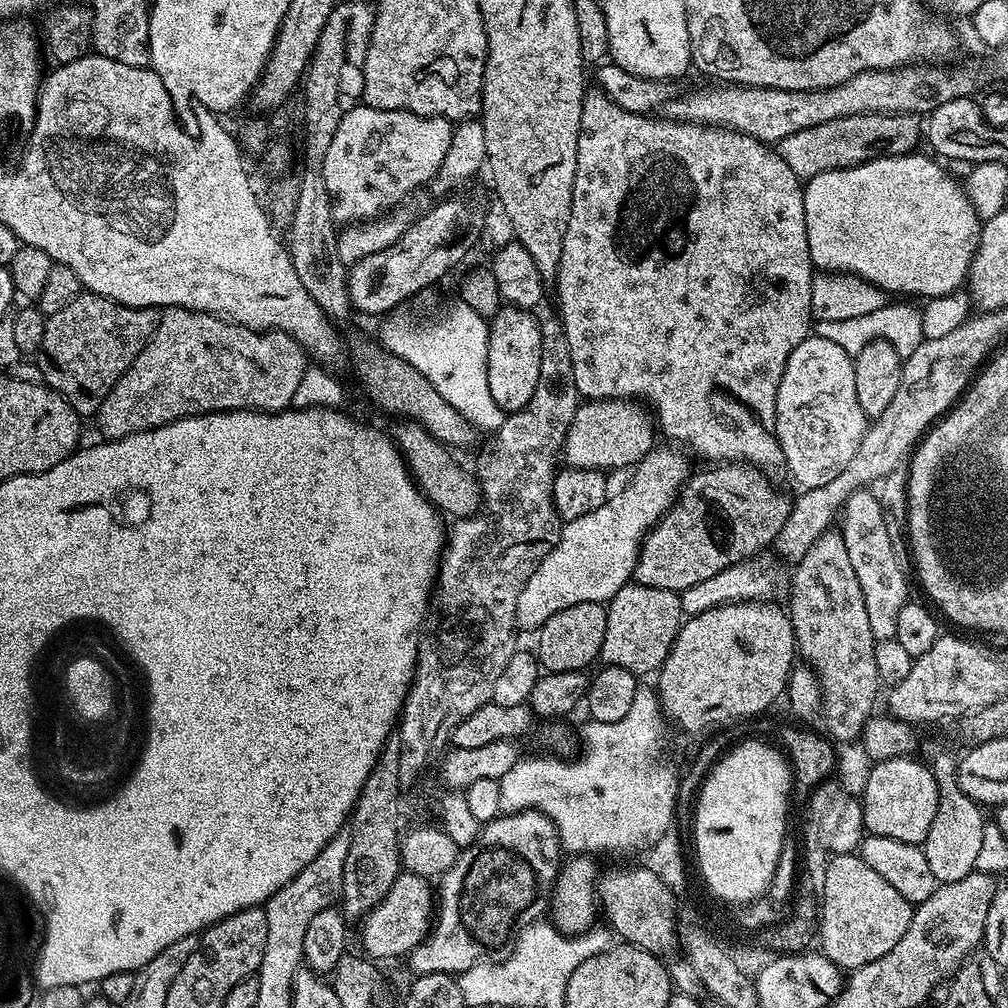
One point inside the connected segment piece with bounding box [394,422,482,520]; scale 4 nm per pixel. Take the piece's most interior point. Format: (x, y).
(445, 483)

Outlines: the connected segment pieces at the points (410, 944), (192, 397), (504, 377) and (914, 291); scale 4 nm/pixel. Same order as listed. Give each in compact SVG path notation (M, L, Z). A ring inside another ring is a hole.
M401 871L400 877L390 886L386 898L378 902L363 917L360 928L360 944L363 955L373 962L392 960L395 956L407 957L428 937L430 921L434 916L434 892L428 889L429 881L413 872Z
M165 308L160 313L160 321L150 338L150 342L146 342L142 354L138 354L138 358L134 358L134 362L126 370L126 374L122 374L122 378L118 378L118 382L110 390L110 394L106 394L102 406L96 411L94 423L96 423L96 428L101 432L101 437L104 440L121 440L123 436L129 436L135 432L145 432L158 426L166 426L184 416L201 416L204 412L243 412L245 410L271 412L273 414L283 412L291 405L294 390L298 390L298 382L302 382L304 372L309 367L310 360L304 347L285 332L248 328L245 324L238 324L227 318L214 316L211 312L195 312L189 308Z
M502 306L490 318L488 326L488 381L490 382L490 395L494 402L506 414L517 412L530 402L530 394L534 394L534 386L538 386L538 366L542 363L542 334L540 333L540 320L531 311L523 308Z
M913 150L906 156L876 156L865 164L859 164L853 168L835 168L829 172L823 172L811 177L803 185L804 209L806 210L806 242L810 246L810 258L813 265L824 274L847 274L857 276L860 280L870 282L876 288L881 288L886 294L897 292L897 297L916 298L912 296L924 296L923 298L935 298L948 296L952 292L961 291L968 279L968 268L972 265L972 255L980 244L980 230L982 221L975 212L973 200L965 192L965 185L960 180L956 181L939 159L931 160L928 156L919 156L919 151Z

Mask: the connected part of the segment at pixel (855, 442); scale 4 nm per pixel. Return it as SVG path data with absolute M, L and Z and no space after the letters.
M810 334L790 354L776 395L776 440L784 455L787 475L800 483L801 489L825 486L833 481L849 465L850 458L858 450L866 429L866 417L858 402L858 390L854 390L854 366L856 361L838 342Z

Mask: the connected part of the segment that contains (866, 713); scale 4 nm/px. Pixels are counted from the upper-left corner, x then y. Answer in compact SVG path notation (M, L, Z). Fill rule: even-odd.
M836 530L824 532L792 570L792 589L788 592L786 611L792 621L796 651L799 659L814 673L820 689L827 735L836 742L855 741L863 732L868 717L873 715L872 703L882 689L882 681L878 666L874 666L877 640L870 634L866 598L862 598L858 574L854 574L854 566L850 566L843 536Z

